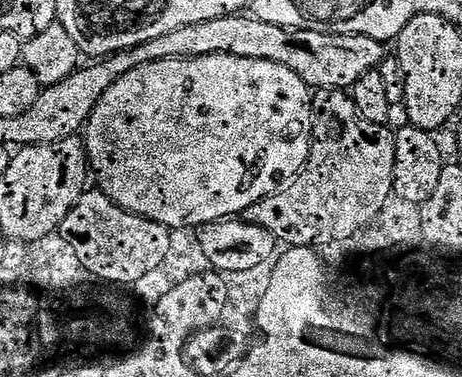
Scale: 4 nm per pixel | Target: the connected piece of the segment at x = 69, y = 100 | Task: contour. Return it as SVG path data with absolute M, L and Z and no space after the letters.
M247 16L207 20L205 23L175 29L169 34L161 34L146 42L138 42L127 50L119 51L93 64L97 66L89 66L86 70L84 67L80 72L50 85L50 90L49 87L42 89L41 99L35 107L36 141L44 144L74 137L78 133L77 129L80 126L82 129L88 123L105 87L143 64L158 62L164 58L198 58L208 54L230 54L251 60L271 60L275 64L283 64L283 68L291 68L295 76L302 78L314 91L321 90L320 92L348 91L356 82L374 73L380 67L377 65L385 58L386 43L371 36L311 32L267 24L254 16L245 17Z

